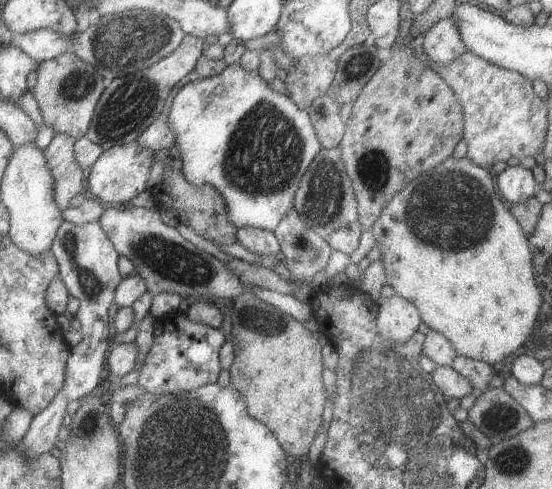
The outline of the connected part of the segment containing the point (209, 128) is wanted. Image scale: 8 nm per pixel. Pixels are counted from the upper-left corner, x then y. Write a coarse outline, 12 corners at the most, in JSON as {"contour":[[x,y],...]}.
{"contour":[[241,61],[185,85],[187,179],[276,232],[324,150],[310,110]]}

